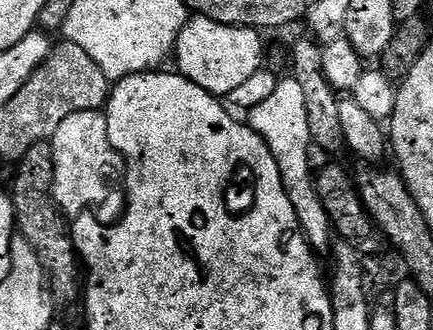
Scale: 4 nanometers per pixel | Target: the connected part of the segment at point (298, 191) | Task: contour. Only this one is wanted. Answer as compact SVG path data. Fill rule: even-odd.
M293 77L281 78L276 84L274 94L262 101L262 105L254 105L251 111L247 112L246 122L266 141L280 170L282 185L290 197L290 205L294 205L294 213L301 215L304 211L323 211L324 206L314 182L312 159L308 156L308 150L313 150L314 144L306 117L305 94L302 93L302 86L298 81Z

